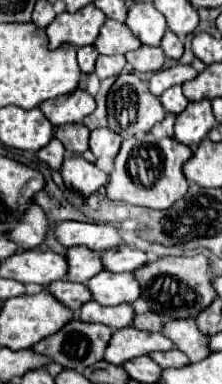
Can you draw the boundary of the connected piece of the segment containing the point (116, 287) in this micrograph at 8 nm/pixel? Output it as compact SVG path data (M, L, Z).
M108 270L98 272L86 282L92 292L92 300L102 306L116 306L122 302L134 302L140 296L140 286L134 274L112 274Z

